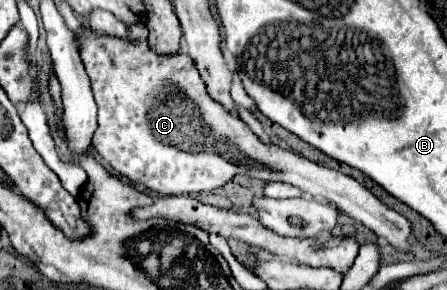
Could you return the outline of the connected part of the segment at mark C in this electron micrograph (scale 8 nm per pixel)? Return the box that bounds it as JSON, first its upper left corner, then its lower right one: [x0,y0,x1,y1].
[76,26,412,252]

